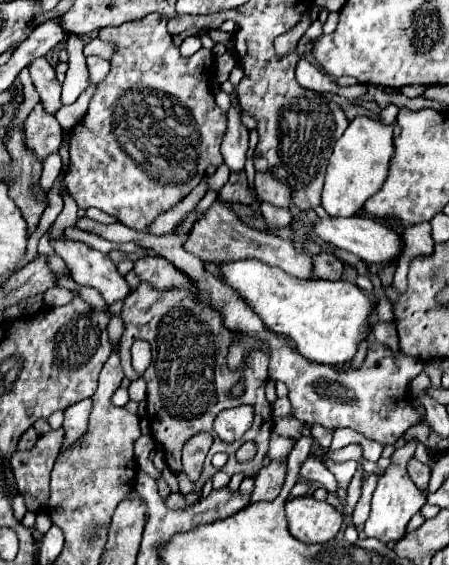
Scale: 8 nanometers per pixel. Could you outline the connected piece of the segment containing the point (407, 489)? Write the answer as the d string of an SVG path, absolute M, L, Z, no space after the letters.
M412 438L392 454L390 466L380 476L378 486L374 490L374 496L372 496L372 510L370 510L370 516L368 516L366 524L364 524L364 534L366 536L374 536L374 538L378 538L378 540L382 540L386 544L392 542L392 540L398 542L406 534L404 530L406 530L408 520L426 504L426 496L414 486L414 482L410 480L410 476L406 472L406 466L414 458L418 442L420 442L418 438Z

